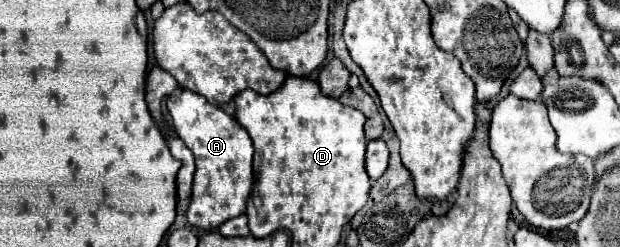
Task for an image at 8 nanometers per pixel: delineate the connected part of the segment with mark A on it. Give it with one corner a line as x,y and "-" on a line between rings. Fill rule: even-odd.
178,88
168,96
168,112
172,124
184,144
192,150
196,158
196,174
192,184
192,198
188,206
188,222
202,230
216,230
230,218
246,212
248,194
252,192
252,160
254,146
248,132
236,122
234,116
226,114
222,108
208,104
204,96

